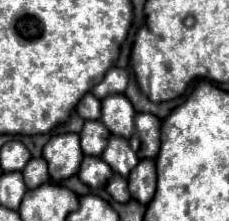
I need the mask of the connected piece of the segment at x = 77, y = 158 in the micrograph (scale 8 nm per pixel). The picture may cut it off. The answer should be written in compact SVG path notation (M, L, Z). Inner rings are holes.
M63 133L55 135L43 147L43 159L49 165L51 181L59 183L73 177L83 161L83 153L79 147L77 133Z

